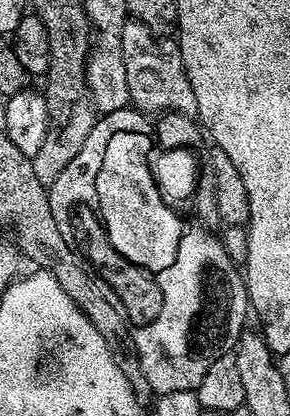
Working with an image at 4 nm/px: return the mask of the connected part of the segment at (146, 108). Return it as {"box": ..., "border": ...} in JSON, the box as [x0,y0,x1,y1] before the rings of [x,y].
{"box":[122,21,196,115],"border":[[[128,21],[122,29],[122,61],[126,61],[126,85],[131,106],[145,113],[173,111],[196,115],[194,89],[190,89],[190,81],[186,77],[179,42],[155,35],[146,29],[146,25]]]}

